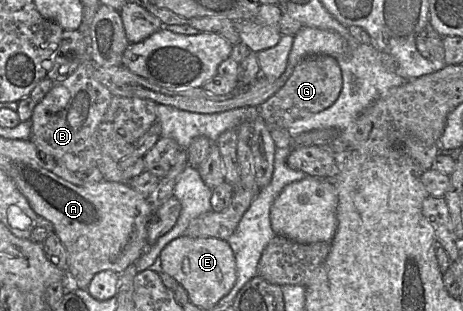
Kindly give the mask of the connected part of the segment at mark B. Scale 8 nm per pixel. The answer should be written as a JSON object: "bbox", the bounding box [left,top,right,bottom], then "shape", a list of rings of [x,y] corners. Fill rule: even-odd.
{"bbox":[29,57,129,183],"shape":[[[89,57],[65,80],[53,82],[46,96],[35,105],[30,119],[29,140],[40,153],[52,156],[58,165],[73,173],[95,167],[102,173],[103,180],[129,183],[118,162],[102,151],[96,137],[97,128],[103,122],[112,97],[108,88],[95,79],[95,64]]]}

